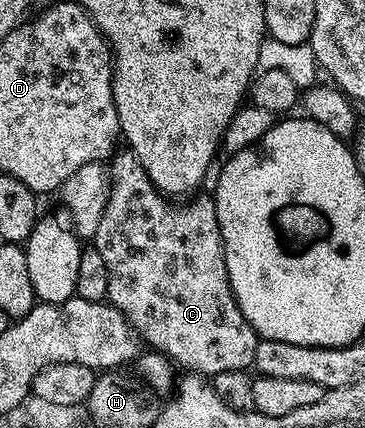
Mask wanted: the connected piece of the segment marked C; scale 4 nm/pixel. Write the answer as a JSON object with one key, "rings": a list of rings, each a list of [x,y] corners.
{"rings":[[[128,150],[121,151],[112,157],[107,210],[103,210],[99,230],[91,238],[99,254],[103,254],[103,262],[107,262],[108,303],[126,316],[140,339],[149,342],[150,349],[164,352],[186,373],[212,378],[223,371],[252,369],[259,337],[247,318],[243,318],[233,297],[216,199],[197,194],[184,202],[174,202],[162,196],[136,156]]]}

